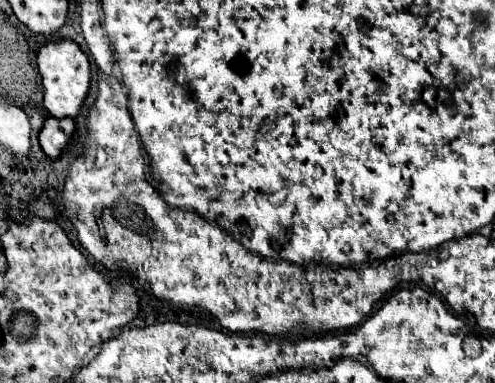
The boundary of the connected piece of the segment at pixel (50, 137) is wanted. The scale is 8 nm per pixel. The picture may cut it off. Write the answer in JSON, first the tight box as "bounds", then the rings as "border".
{"bounds":[40,117,76,159],"border":[[[48,117],[40,131],[40,147],[50,159],[58,159],[66,145],[72,141],[76,125],[72,119],[54,119]]]}

